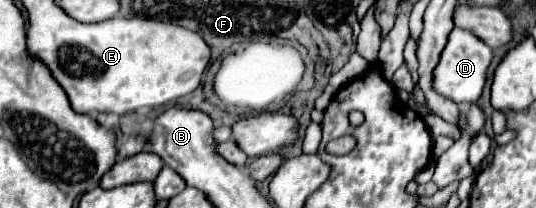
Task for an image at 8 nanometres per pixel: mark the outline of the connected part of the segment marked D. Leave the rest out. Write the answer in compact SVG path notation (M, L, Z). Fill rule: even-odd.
M454 28L450 32L448 44L442 52L440 64L434 70L434 88L436 88L436 92L440 92L442 96L454 100L456 104L476 102L482 96L484 84L486 84L486 74L488 74L488 68L492 64L492 58L494 58L494 52L484 40L474 36L470 30Z

